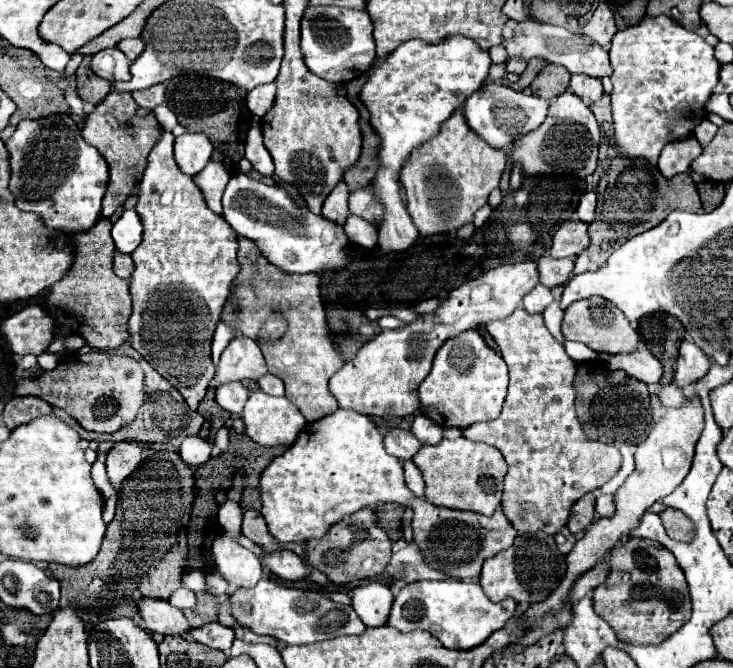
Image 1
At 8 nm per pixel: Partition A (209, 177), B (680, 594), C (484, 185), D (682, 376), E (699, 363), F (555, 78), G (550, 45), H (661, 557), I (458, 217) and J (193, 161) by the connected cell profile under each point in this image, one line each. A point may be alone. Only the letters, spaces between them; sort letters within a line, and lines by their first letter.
A
B H
C I
D E
F
G
J

